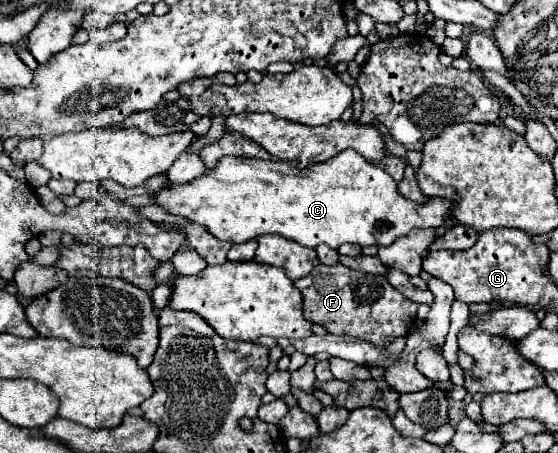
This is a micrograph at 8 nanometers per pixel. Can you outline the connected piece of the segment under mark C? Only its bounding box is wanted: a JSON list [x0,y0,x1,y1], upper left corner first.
[154,150,452,250]

